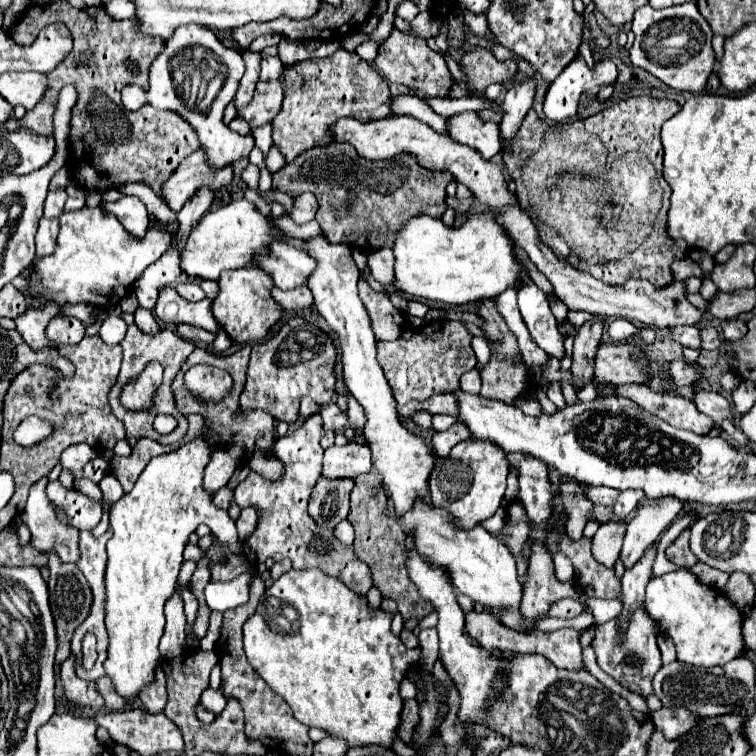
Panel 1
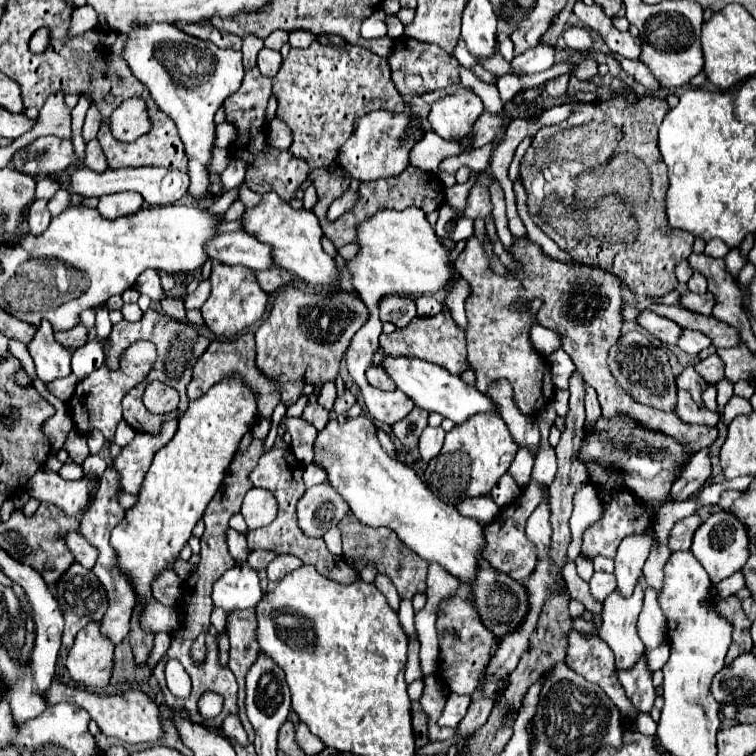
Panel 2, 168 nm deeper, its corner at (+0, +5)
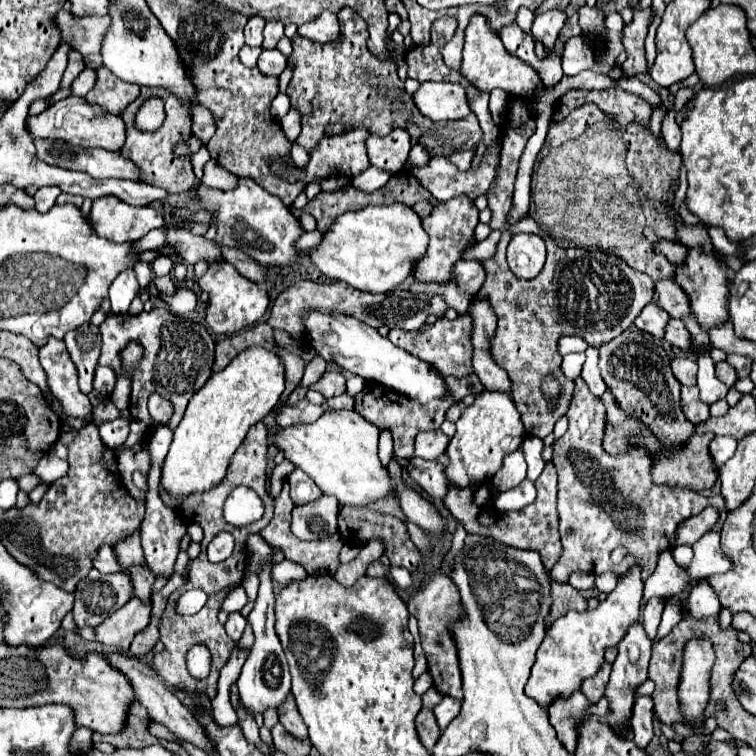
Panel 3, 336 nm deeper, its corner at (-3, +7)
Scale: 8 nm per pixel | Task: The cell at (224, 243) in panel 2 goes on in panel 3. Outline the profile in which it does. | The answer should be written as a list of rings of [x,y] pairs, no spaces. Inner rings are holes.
[[[170,229],[168,233],[168,245],[176,249],[176,253],[186,263],[198,263],[198,261],[220,261],[222,259],[222,243],[214,239],[204,239],[202,235],[194,235],[190,229]]]

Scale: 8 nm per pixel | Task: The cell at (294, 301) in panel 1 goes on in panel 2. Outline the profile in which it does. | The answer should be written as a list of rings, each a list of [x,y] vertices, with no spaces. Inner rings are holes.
[[[271,267],[271,269],[265,269],[265,271],[257,271],[257,283],[261,285],[261,289],[265,293],[273,293],[279,287],[285,287],[291,281],[293,281],[293,275],[287,273],[285,269],[281,269],[281,267]]]

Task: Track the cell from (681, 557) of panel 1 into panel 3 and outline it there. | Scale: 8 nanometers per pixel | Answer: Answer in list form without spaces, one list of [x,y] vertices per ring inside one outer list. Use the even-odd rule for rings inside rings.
[[[712,507],[704,509],[700,515],[688,517],[678,527],[676,545],[694,545],[706,531],[710,531],[714,527],[716,519],[718,519],[718,509],[712,509]]]

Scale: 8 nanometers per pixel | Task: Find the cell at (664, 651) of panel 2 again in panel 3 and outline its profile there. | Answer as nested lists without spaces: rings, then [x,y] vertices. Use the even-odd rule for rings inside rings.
[[[604,697],[590,707],[590,715],[596,715],[600,721],[606,721],[608,713],[610,713],[610,707],[608,707],[608,701],[604,701]]]

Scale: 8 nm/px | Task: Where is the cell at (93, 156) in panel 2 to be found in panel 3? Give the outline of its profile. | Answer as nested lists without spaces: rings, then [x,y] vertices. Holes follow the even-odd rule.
[[[74,95],[50,105],[40,115],[30,115],[26,119],[26,127],[34,139],[44,139],[44,137],[62,139],[62,141],[68,141],[72,145],[80,145],[86,149],[102,147],[108,151],[118,151],[124,145],[124,137],[126,137],[124,121],[118,115],[110,115],[98,105],[90,105],[86,99],[74,97]]]

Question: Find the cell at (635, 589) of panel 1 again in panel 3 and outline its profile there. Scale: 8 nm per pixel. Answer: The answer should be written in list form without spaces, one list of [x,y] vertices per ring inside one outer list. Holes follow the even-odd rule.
[[[640,621],[632,623],[628,627],[626,635],[622,637],[622,641],[618,643],[618,657],[612,665],[610,681],[608,681],[608,687],[606,687],[606,697],[610,699],[610,709],[612,709],[612,715],[610,715],[608,723],[612,725],[612,729],[616,729],[624,737],[626,737],[626,732],[622,731],[620,723],[624,723],[630,717],[630,711],[632,711],[632,705],[634,705],[634,687],[648,679],[650,651],[652,651],[652,639],[648,637],[646,629],[642,627]]]

